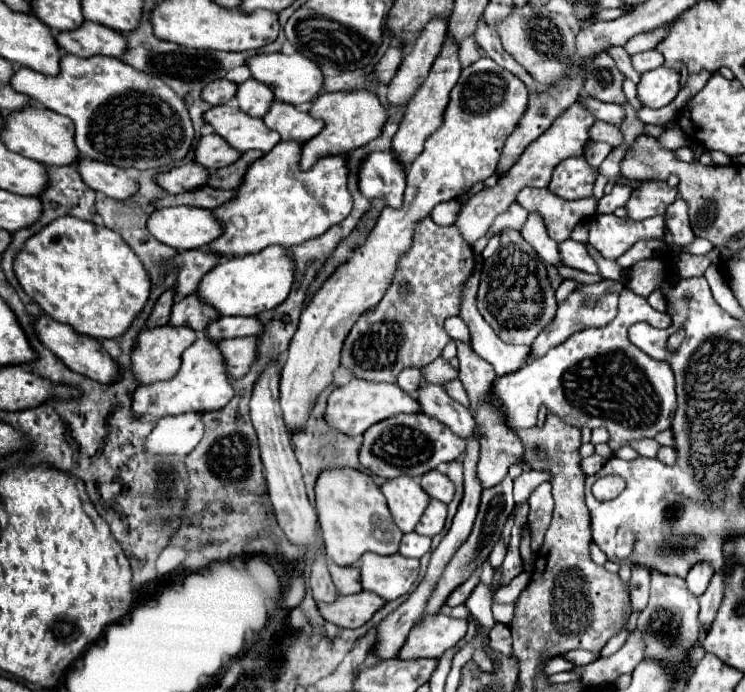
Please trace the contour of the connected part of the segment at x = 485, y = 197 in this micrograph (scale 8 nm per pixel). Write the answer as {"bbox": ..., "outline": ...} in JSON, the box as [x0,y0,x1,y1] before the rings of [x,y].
{"bbox":[453,103,595,245],"outline":[[[573,103],[567,111],[563,111],[563,115],[559,115],[553,121],[553,125],[541,137],[537,137],[531,145],[525,147],[525,151],[517,159],[515,167],[511,167],[511,171],[507,171],[507,175],[503,175],[503,179],[499,179],[495,187],[483,189],[463,203],[459,215],[453,223],[455,227],[459,227],[459,233],[463,235],[463,239],[467,239],[469,245],[473,245],[477,239],[481,239],[489,231],[495,217],[509,209],[509,205],[515,201],[515,195],[523,187],[547,187],[551,181],[551,173],[553,173],[557,163],[561,163],[567,157],[579,157],[581,155],[583,143],[589,139],[587,129],[593,125],[593,121],[595,121],[595,117],[579,103]]]}

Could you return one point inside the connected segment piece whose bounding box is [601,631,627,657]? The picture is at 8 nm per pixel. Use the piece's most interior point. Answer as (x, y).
(615, 644)

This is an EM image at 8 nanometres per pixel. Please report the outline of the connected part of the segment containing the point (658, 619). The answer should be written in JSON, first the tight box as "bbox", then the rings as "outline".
{"bbox":[637,571,699,663],"outline":[[[651,571],[653,579],[653,599],[649,599],[647,607],[643,609],[637,629],[643,631],[645,643],[647,643],[647,653],[645,657],[655,657],[661,661],[677,663],[683,659],[687,647],[697,639],[699,635],[699,599],[691,595],[687,589],[685,579],[677,575],[663,575],[661,571]]]}

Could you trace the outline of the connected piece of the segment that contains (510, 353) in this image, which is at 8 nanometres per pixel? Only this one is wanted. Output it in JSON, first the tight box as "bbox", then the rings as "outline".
{"bbox":[459,270,529,377],"outline":[[[475,270],[473,275],[469,275],[467,283],[463,283],[459,317],[469,327],[473,351],[485,361],[489,361],[495,367],[497,375],[501,377],[521,369],[525,357],[529,355],[529,347],[507,345],[495,335],[495,331],[491,331],[491,327],[487,327],[487,321],[479,315],[479,309],[475,307],[475,295],[478,292],[480,277],[481,271]]]}

